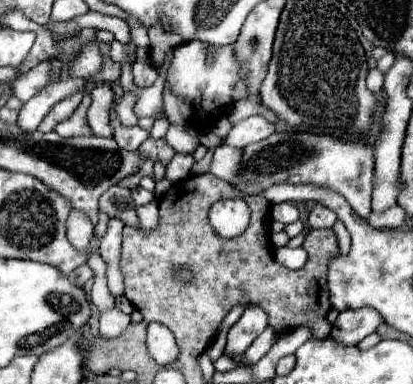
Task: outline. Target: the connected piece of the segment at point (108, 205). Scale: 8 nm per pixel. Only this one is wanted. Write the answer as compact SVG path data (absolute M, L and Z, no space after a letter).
M111 186L99 200L99 208L105 210L111 218L119 218L123 220L127 226L139 226L139 218L135 212L135 202L131 198L131 190L117 186Z

